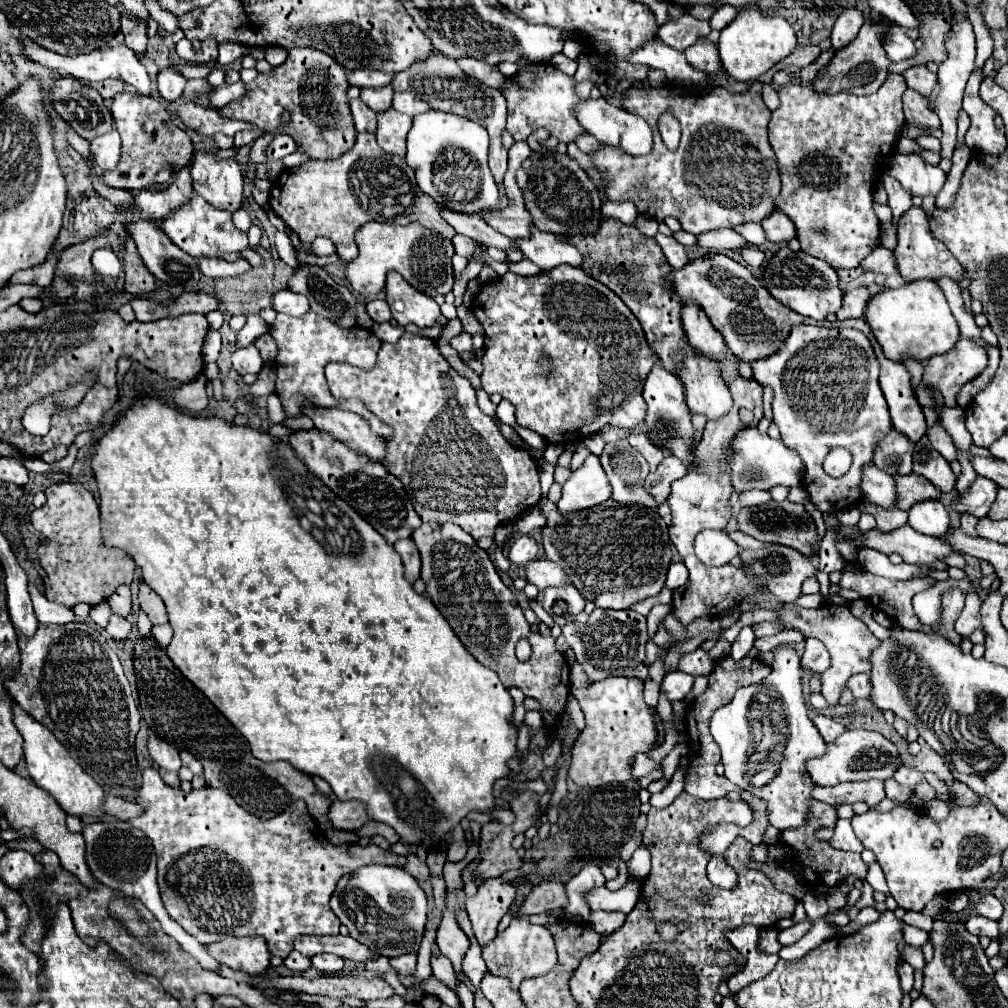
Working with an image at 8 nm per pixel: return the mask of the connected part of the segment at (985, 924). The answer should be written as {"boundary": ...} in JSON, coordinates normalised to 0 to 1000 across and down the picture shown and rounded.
{"boundary":[[[961,909],[957,915],[957,921],[961,925],[965,925],[967,929],[981,929],[981,931],[989,931],[989,915],[981,913],[977,909]]]}

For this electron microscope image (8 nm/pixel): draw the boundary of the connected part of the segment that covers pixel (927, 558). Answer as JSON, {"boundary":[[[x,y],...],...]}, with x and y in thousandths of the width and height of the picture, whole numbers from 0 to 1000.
{"boundary":[[[902,520],[894,522],[892,526],[886,528],[872,528],[872,526],[862,526],[858,532],[848,536],[848,542],[860,542],[866,546],[872,546],[876,550],[894,550],[894,554],[902,560],[926,560],[938,556],[941,550],[945,550],[945,544],[934,536],[934,534],[924,534],[918,530],[908,528],[902,524]]]}

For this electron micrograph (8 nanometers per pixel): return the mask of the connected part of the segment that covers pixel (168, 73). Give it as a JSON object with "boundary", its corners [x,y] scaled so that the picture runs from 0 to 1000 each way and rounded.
{"boundary":[[[162,67],[162,69],[158,69],[158,75],[156,75],[158,93],[160,93],[166,101],[178,99],[178,95],[182,93],[184,81],[186,81],[186,79],[184,79],[174,67]]]}

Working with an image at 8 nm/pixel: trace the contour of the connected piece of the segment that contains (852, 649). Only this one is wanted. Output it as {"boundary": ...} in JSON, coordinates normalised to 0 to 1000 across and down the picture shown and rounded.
{"boundary":[[[787,599],[787,601],[777,603],[773,615],[779,619],[779,623],[791,623],[801,633],[811,633],[820,641],[824,649],[824,663],[818,669],[814,669],[814,677],[816,677],[814,688],[822,698],[830,698],[834,683],[838,683],[844,671],[854,669],[854,667],[860,667],[860,669],[864,667],[864,647],[872,643],[874,635],[858,621],[858,617],[848,613],[840,601],[816,599],[809,605],[807,603],[803,605],[803,603],[795,603]]]}

